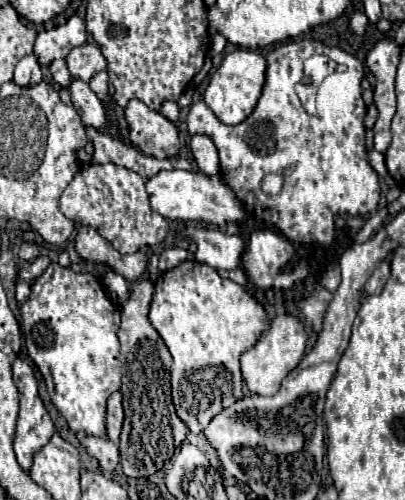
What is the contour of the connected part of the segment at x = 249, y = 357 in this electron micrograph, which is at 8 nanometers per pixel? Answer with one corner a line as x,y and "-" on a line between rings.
289,314
277,316
271,322
269,332
263,332
259,342
241,354
241,374
243,374
245,386
253,394
273,396
279,390
283,378
301,362
305,354
305,346
307,346
307,332
301,326
301,322

